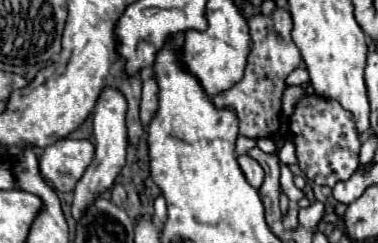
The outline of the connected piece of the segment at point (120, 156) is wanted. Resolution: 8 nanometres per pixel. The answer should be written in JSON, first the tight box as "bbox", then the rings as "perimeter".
{"bbox":[72,87,128,219],"perimeter":[[[106,87],[96,105],[94,105],[94,147],[96,147],[96,155],[92,165],[86,169],[86,173],[82,175],[82,179],[78,181],[76,189],[74,189],[74,203],[72,203],[72,215],[74,219],[78,219],[84,209],[100,195],[100,191],[106,191],[114,185],[114,179],[118,177],[118,173],[122,171],[124,163],[126,163],[126,147],[128,147],[128,137],[126,137],[126,99],[122,95],[122,91],[114,89],[114,87]]]}

